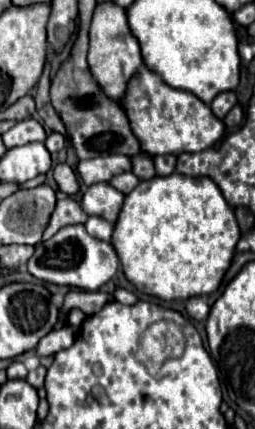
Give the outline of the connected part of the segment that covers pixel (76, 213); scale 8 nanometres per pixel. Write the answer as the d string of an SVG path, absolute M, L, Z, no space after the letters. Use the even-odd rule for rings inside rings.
M65 198L65 200L59 200L57 206L55 206L55 212L49 220L49 226L45 228L45 234L43 234L43 240L49 240L53 234L57 234L63 226L69 226L69 224L85 224L87 222L87 214L83 212L83 208L73 200L73 198Z

